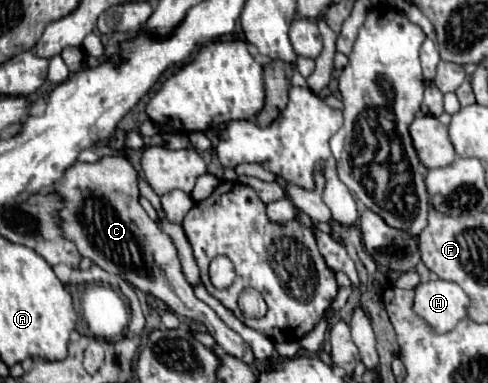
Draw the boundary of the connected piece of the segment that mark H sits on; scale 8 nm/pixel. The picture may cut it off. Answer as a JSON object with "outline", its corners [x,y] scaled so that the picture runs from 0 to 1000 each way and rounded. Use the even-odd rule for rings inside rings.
{"outline":[[[873,734],[848,755],[848,817],[865,828],[889,869],[914,869],[955,828],[963,781],[934,739]]]}

